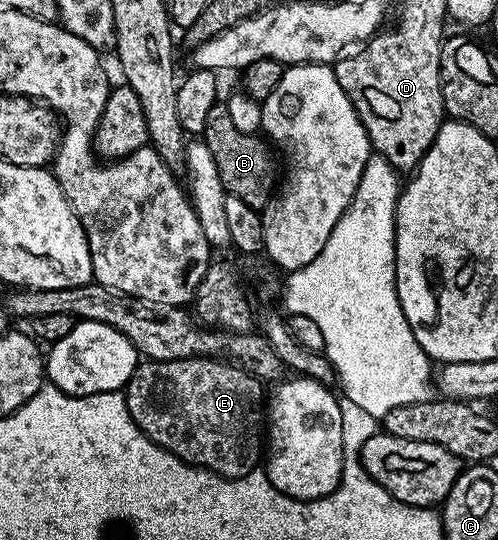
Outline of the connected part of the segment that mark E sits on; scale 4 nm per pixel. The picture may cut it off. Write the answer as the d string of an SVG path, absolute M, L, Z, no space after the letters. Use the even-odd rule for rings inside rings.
M187 357L177 361L150 361L141 360L136 366L136 370L130 375L128 384L124 386L124 402L130 411L133 423L144 431L158 447L170 451L175 457L181 457L190 465L199 465L201 469L208 469L216 473L219 477L245 477L253 469L257 468L262 461L262 430L266 425L266 389L259 377L253 377L251 373L240 368L235 363L229 363L224 359L214 357Z

